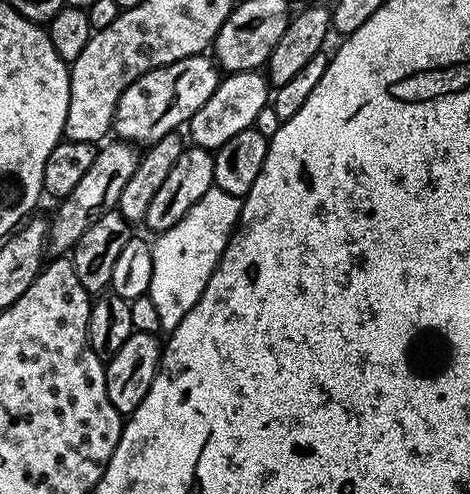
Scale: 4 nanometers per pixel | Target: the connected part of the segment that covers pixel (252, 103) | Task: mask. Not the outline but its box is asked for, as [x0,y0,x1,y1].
[187,70,271,152]

